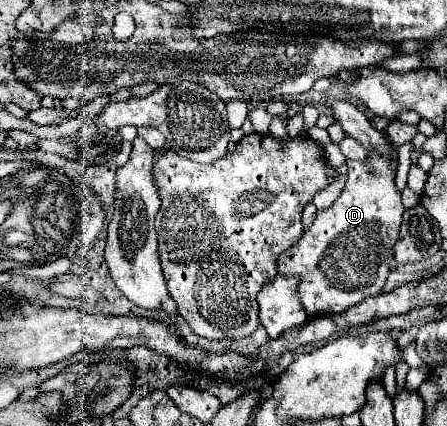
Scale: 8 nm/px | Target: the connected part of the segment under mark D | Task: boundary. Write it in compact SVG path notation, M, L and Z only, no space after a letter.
M369 151L367 155L367 161L347 161L347 185L339 199L329 209L317 211L315 223L303 233L299 243L289 247L289 251L279 257L279 271L301 277L297 293L309 317L323 315L325 311L341 313L361 303L365 297L379 295L389 275L393 261L393 245L399 239L401 215L405 211L401 203L401 193L395 187L397 159L391 159L389 155L381 155L377 151Z

